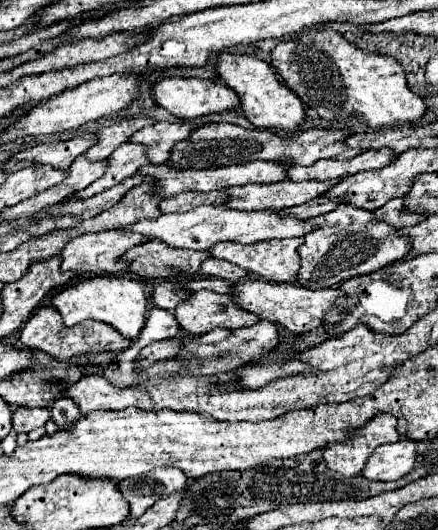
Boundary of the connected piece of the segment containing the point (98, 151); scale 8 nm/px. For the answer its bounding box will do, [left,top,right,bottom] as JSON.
[86,119,156,161]

